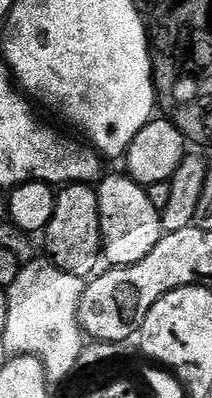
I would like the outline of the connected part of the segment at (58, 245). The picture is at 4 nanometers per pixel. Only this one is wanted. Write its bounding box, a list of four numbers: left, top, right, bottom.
[42,183,104,281]

